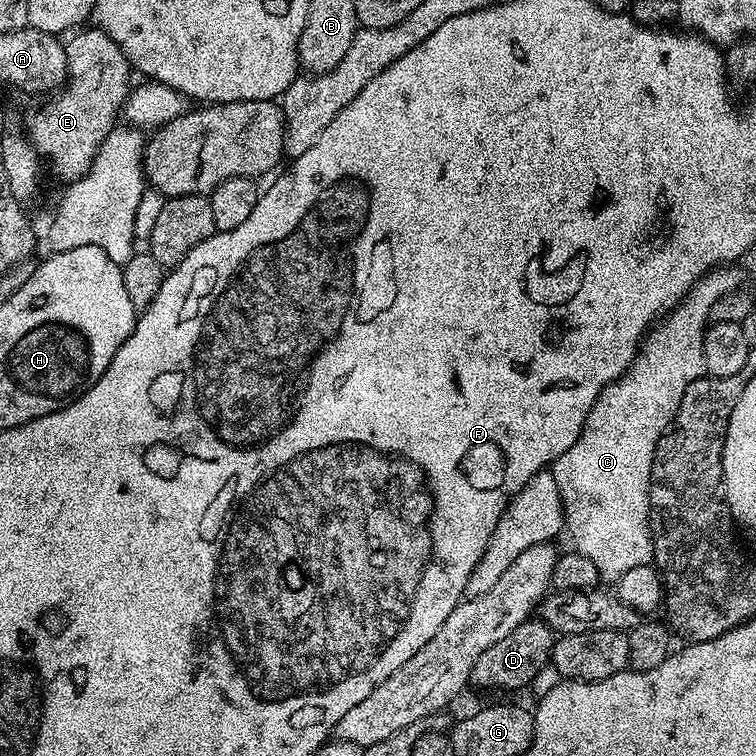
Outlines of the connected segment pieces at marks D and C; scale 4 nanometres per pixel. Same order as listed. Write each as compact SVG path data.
M529 618L514 626L506 638L489 646L478 662L474 662L474 670L470 677L471 687L497 688L500 692L512 692L515 688L524 688L540 671L549 667L552 658L552 648L556 645L557 637L552 627L545 620Z
M721 266L696 281L696 285L684 295L680 305L667 313L644 337L631 368L619 380L606 385L602 390L586 418L578 442L574 442L574 446L570 446L566 454L559 456L550 465L554 482L558 482L558 490L562 494L564 527L567 535L572 535L571 547L590 558L590 562L598 566L605 581L618 581L622 574L626 574L626 570L653 563L652 523L648 515L656 448L660 445L660 439L672 427L688 386L701 380L707 373L704 334L710 324L708 315L714 302L726 298L743 285L740 283L744 276L738 269L736 266Z

